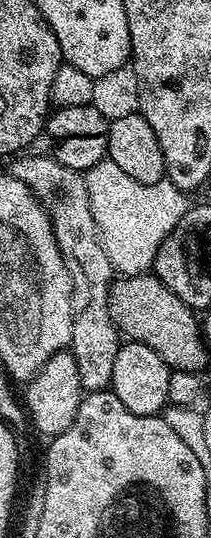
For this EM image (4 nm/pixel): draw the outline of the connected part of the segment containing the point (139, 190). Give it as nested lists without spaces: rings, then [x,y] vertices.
[[[104,158],[84,172],[91,213],[101,234],[103,253],[118,276],[143,275],[152,268],[163,241],[179,225],[187,209],[186,192],[164,178],[154,183],[135,181],[127,177],[115,161]]]

